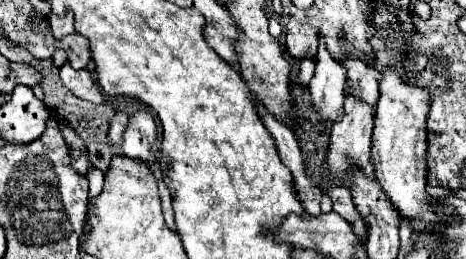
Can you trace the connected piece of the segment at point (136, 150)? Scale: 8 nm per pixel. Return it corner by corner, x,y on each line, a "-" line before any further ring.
136,111
130,115
122,135
122,153
132,159
156,161
152,149
156,145
156,123
148,111

